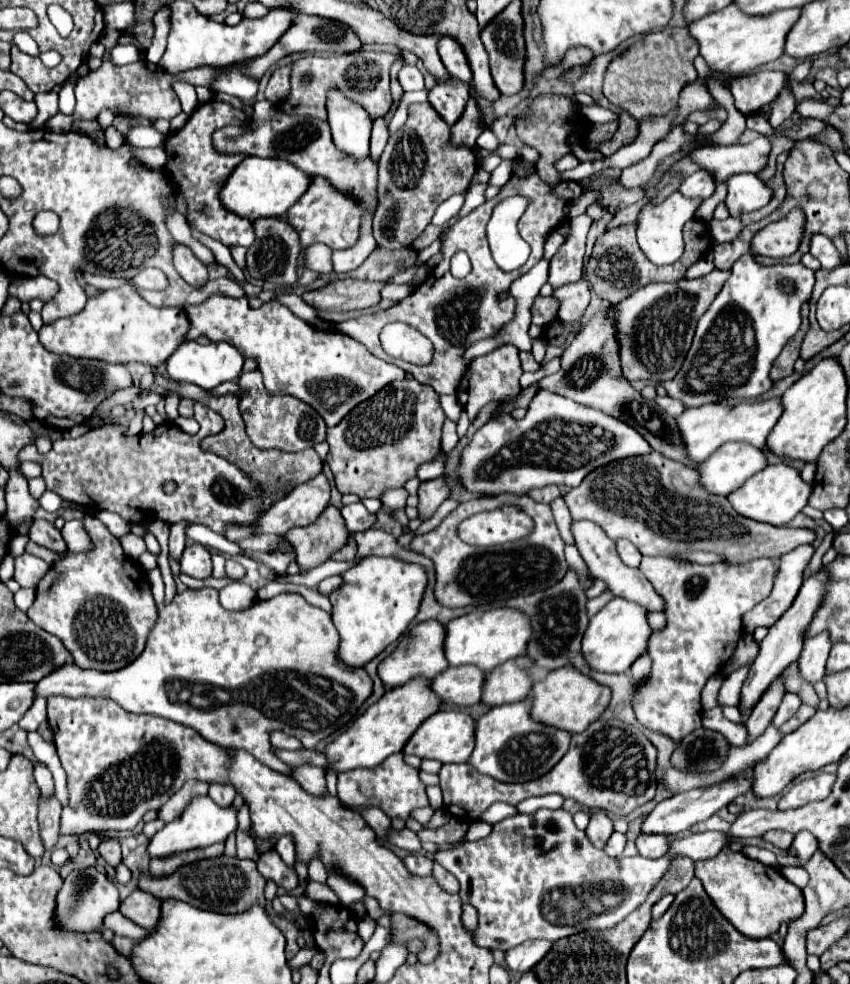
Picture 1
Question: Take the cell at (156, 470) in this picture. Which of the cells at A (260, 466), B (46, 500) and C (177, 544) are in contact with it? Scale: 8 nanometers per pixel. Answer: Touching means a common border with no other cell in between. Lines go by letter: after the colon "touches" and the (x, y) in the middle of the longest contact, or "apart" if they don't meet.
A: touches (222, 456)
B: touches (56, 493)
C: touches (179, 522)

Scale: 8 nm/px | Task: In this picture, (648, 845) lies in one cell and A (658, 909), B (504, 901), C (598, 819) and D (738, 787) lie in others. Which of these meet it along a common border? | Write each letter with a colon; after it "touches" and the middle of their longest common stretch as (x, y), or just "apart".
A: apart
B: touches (654, 858)
C: apart
D: touches (654, 833)

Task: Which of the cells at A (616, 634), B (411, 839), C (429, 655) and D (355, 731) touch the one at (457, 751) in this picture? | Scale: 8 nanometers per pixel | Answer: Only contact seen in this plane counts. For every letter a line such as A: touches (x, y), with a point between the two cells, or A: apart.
A: apart
B: apart
C: apart
D: touches (418, 727)

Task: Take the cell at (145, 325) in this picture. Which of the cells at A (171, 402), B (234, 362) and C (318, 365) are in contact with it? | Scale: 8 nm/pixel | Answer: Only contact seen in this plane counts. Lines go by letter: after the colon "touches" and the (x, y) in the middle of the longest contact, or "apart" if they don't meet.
A: apart
B: touches (175, 350)
C: touches (188, 320)

